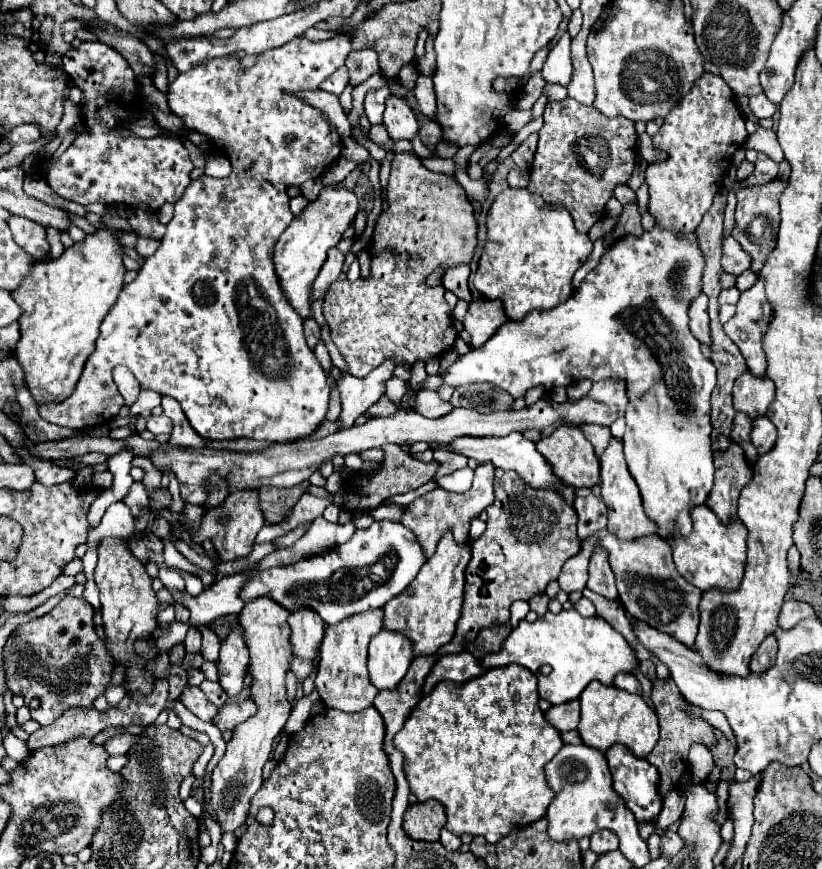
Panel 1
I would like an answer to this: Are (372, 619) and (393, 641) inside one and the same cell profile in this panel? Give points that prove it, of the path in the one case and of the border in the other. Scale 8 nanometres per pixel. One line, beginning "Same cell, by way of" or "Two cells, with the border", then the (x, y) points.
Two cells, with the border (380, 691), (371, 682), (369, 676), (368, 645), (371, 641), (371, 638), (375, 634), (378, 634), (384, 627)

